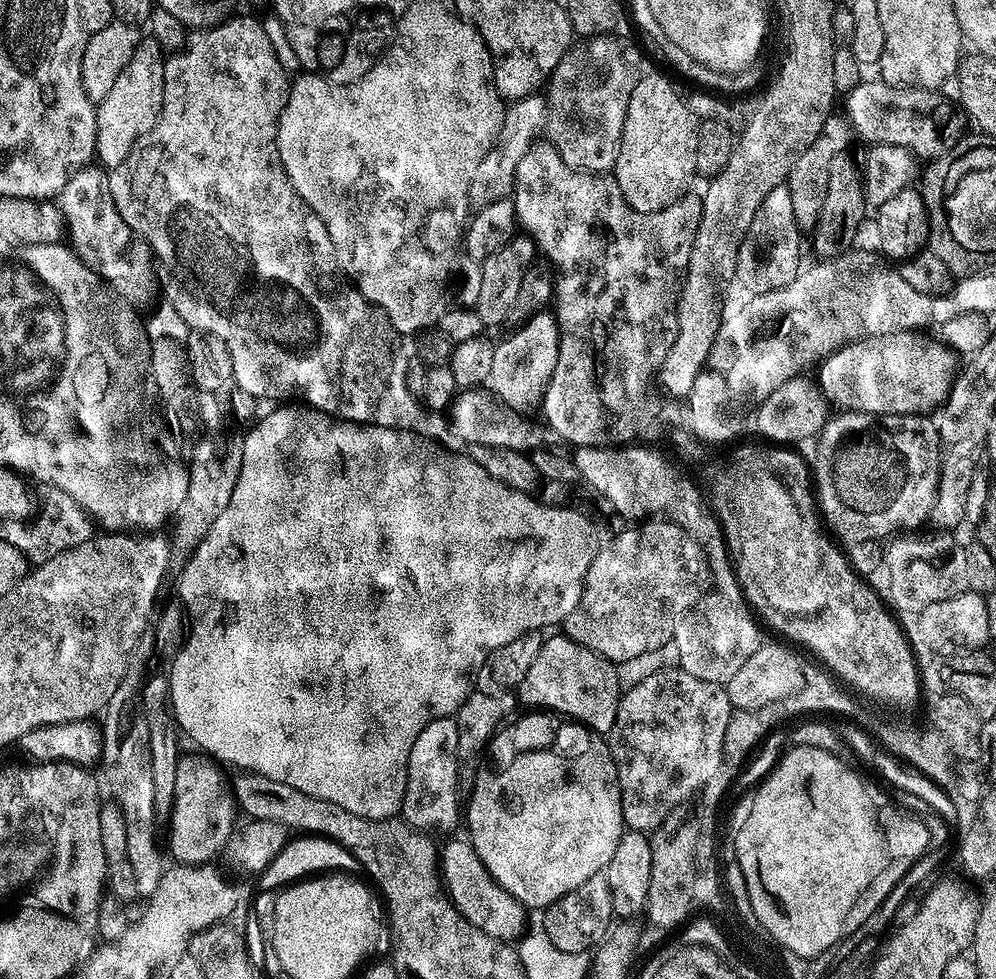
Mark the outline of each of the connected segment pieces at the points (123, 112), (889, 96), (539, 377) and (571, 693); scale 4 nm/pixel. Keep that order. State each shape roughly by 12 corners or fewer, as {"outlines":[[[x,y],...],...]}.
{"outlines":[[[141,39],[96,105],[95,159],[111,170],[158,122],[164,62]],[[864,78],[846,93],[865,145],[944,152],[939,91]],[[553,313],[529,315],[494,350],[488,384],[525,414],[560,354]],[[549,635],[519,699],[597,734],[614,726],[616,665]]]}

